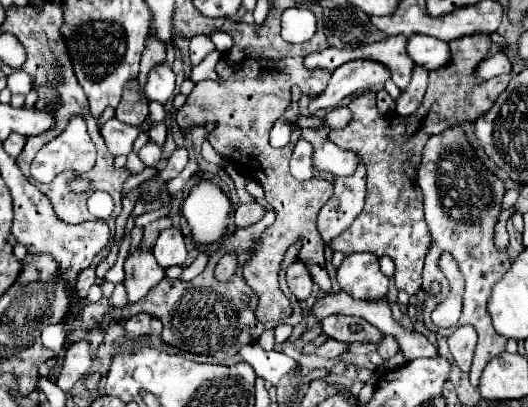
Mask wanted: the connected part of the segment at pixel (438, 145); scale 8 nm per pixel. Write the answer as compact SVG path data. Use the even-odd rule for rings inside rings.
M461 125L449 127L439 135L433 135L425 147L423 147L423 159L419 165L419 187L425 195L425 221L433 235L433 245L425 257L423 267L423 323L431 333L437 333L441 337L449 337L453 329L439 329L431 323L431 311L445 299L449 293L449 285L445 283L445 277L439 271L439 257L443 251L449 251L461 267L461 273L465 277L465 295L463 295L463 313L459 319L459 325L473 325L479 333L479 343L475 349L473 365L469 371L471 385L477 389L479 377L485 369L485 365L505 351L507 339L501 339L493 331L493 323L489 319L485 303L489 301L489 291L497 279L505 275L505 271L511 267L511 259L505 249L495 247L495 225L501 215L501 203L505 195L503 181L487 171L487 167L477 157L475 149L465 137L465 131ZM433 281L439 283L441 293L431 295Z

